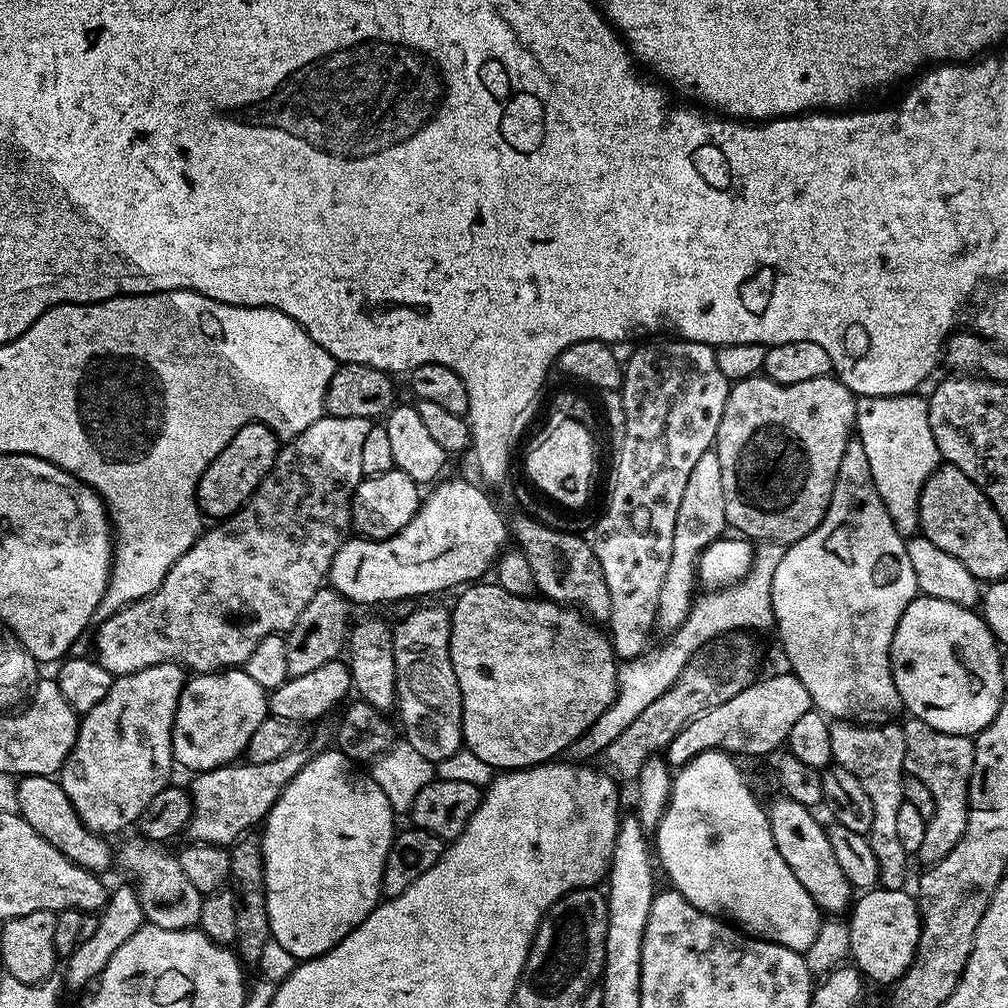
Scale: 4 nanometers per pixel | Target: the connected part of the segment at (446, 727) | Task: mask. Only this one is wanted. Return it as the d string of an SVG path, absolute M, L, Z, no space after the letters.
M422 608L405 618L404 624L396 624L396 691L398 693L398 713L404 723L406 742L414 746L426 759L438 762L450 758L450 754L461 751L464 737L464 703L452 664L453 620L449 609Z

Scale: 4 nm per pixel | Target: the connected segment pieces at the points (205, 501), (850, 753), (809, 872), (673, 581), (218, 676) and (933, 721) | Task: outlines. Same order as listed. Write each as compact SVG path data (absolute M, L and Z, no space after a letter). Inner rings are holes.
M257 422L242 426L242 430L238 430L238 434L230 438L226 450L222 450L222 454L218 454L214 462L210 462L198 482L196 503L200 505L201 513L205 517L227 518L238 511L256 487L268 477L268 472L276 461L277 451L278 441L269 425Z
M838 720L830 723L830 750L832 759L840 764L858 782L872 803L874 822L866 839L876 855L876 866L880 872L879 883L886 888L903 885L904 875L908 872L909 853L898 842L898 824L896 822L898 806L905 803L904 798L904 730L899 723L854 724L850 720Z
M780 794L772 805L767 805L768 825L774 838L774 846L778 854L782 854L782 862L802 882L804 889L810 894L816 907L828 914L840 914L850 904L854 889L838 866L838 858L834 858L834 850L828 841L825 825L819 824L812 815L813 809L794 802L790 797ZM848 895L849 900L848 900Z
M709 450L698 458L694 470L690 470L690 478L686 481L686 491L682 494L682 502L678 505L678 518L674 522L674 550L670 554L670 566L666 566L666 582L662 582L662 595L658 598L657 621L676 620L683 622L692 611L694 597L698 589L698 569L700 556L714 541L721 539L728 528L726 518L726 494L722 491L722 466L718 463L718 454Z
M221 670L218 672L205 672L196 674L185 683L178 710L176 721L172 727L172 758L177 765L191 770L205 772L211 768L220 768L224 764L231 764L237 759L236 756L245 751L254 734L258 730L262 719L262 689L258 682L250 678L250 674L243 670Z
M917 595L906 606L892 643L892 673L901 705L936 732L975 737L1006 700L999 650L979 611Z

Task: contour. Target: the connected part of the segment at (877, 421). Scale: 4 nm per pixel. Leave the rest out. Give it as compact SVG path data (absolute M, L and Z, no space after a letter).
M864 394L856 401L856 424L864 424L862 439L874 486L900 535L908 538L920 523L920 491L942 457L928 421L928 401L920 394L878 396Z

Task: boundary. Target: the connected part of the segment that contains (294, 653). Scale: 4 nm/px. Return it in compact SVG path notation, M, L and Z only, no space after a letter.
M325 586L318 590L318 594L314 594L310 606L306 606L288 636L289 677L310 674L310 670L318 670L318 666L326 666L326 662L341 659L354 623L352 611L353 605L334 587Z

